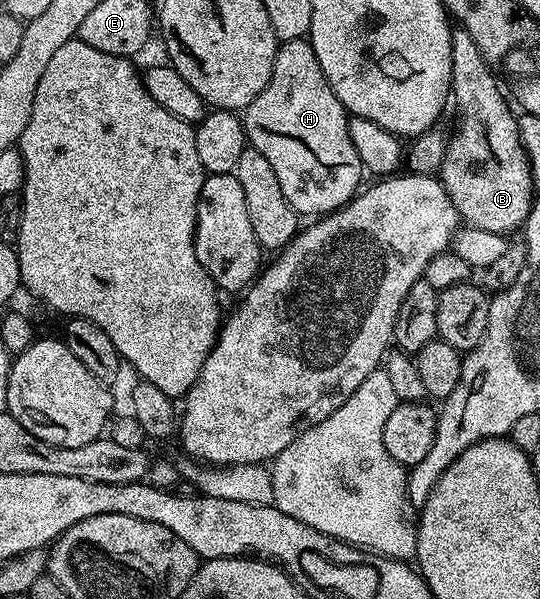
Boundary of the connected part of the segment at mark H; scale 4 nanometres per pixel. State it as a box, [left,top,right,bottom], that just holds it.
[243,38,363,216]

